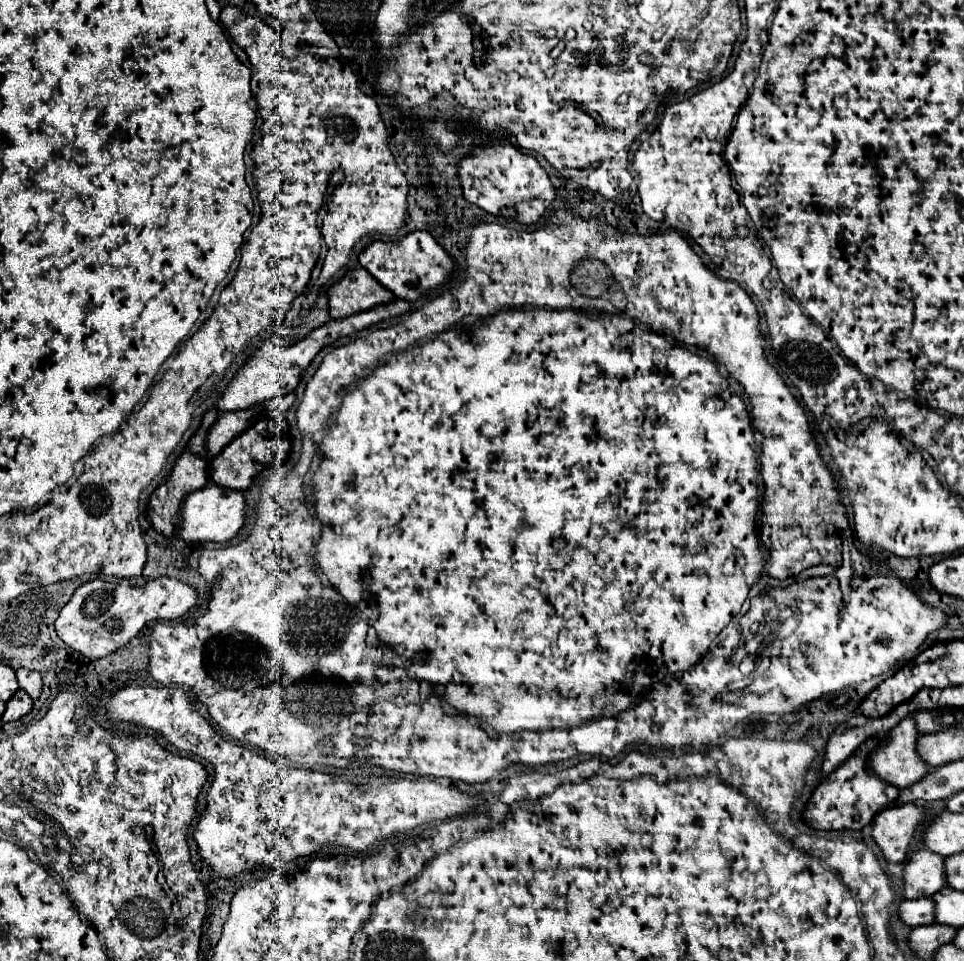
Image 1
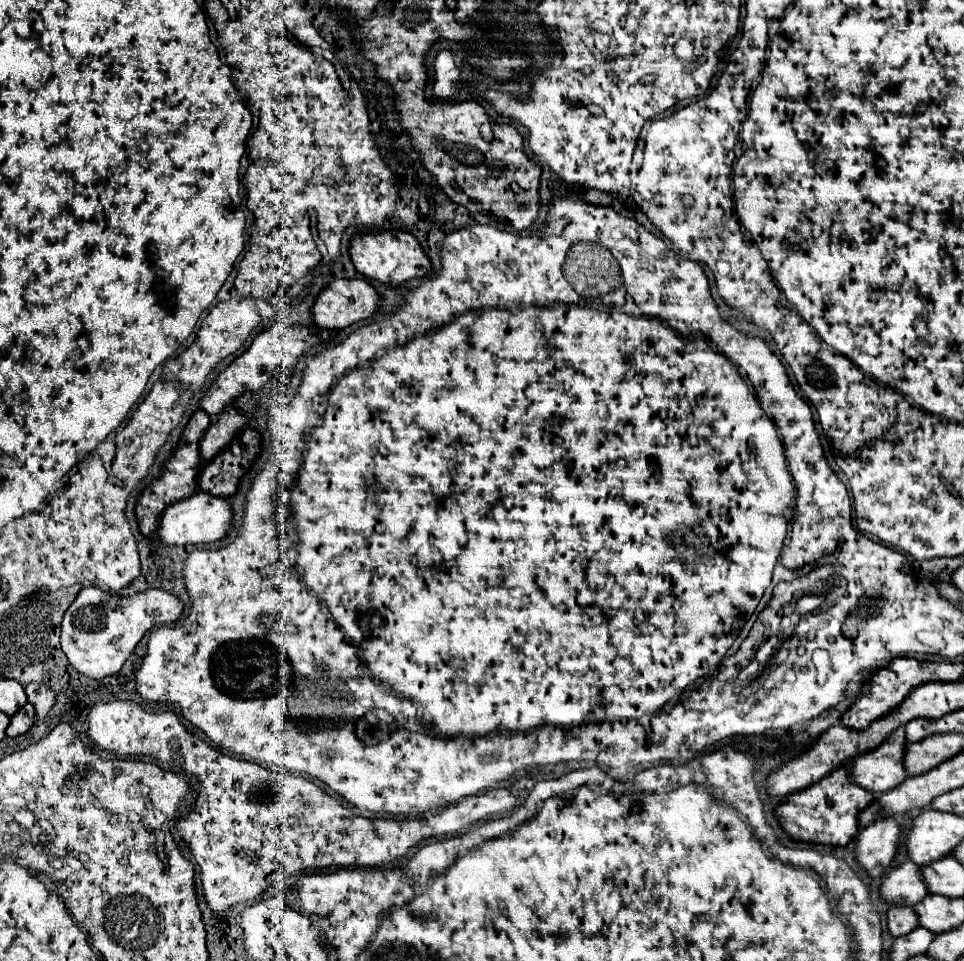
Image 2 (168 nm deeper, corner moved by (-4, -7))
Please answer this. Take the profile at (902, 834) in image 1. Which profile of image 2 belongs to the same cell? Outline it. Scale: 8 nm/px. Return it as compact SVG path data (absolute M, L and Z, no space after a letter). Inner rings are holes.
M894 818L876 820L874 824L862 828L856 836L856 862L872 876L880 878L888 870L890 862L896 856L900 828Z

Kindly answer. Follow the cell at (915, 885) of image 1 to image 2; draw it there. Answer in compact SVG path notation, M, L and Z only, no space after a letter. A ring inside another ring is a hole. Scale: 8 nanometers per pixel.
M904 862L892 868L880 884L880 898L892 906L914 906L926 896L926 884L914 862Z

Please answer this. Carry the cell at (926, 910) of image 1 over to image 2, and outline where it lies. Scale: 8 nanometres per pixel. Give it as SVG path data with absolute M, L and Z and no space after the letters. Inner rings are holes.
M892 906L886 912L886 920L888 920L888 930L894 938L906 936L918 926L918 916L914 914L912 908L906 906Z

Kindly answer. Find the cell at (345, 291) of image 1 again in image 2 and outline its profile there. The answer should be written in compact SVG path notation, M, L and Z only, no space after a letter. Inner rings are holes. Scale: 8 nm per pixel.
M332 280L312 306L312 320L320 328L342 330L370 318L378 308L378 292L366 280Z

